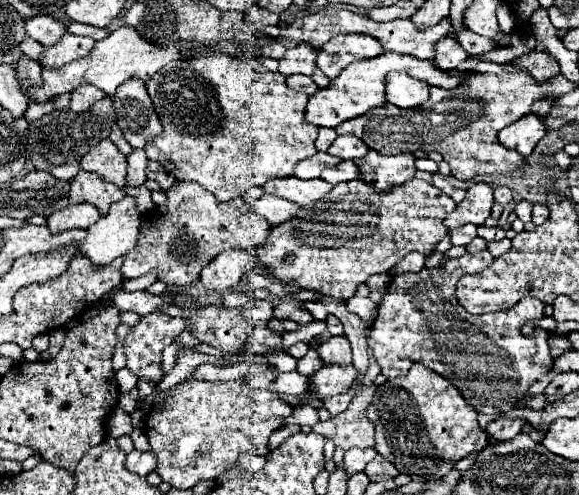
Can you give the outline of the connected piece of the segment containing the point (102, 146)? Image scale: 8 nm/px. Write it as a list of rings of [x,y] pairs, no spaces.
[[[102,139],[94,145],[94,149],[82,157],[80,169],[94,171],[118,187],[126,185],[126,155],[122,155],[110,139]]]

